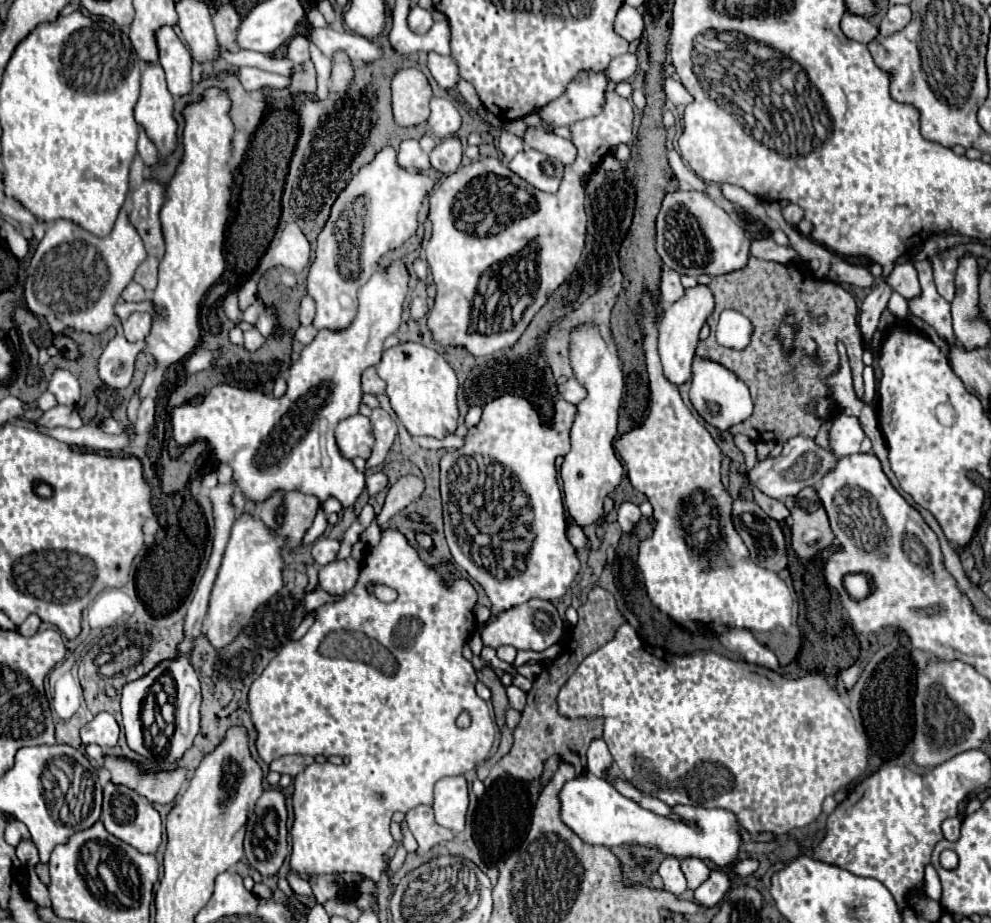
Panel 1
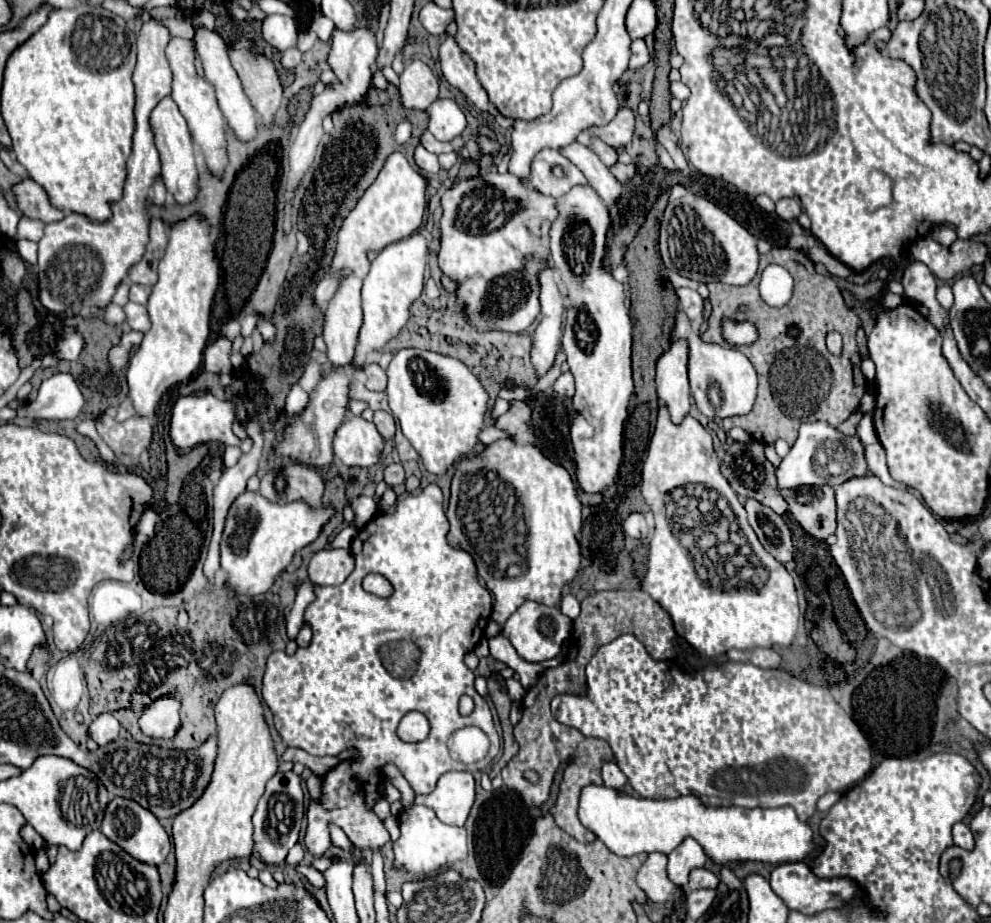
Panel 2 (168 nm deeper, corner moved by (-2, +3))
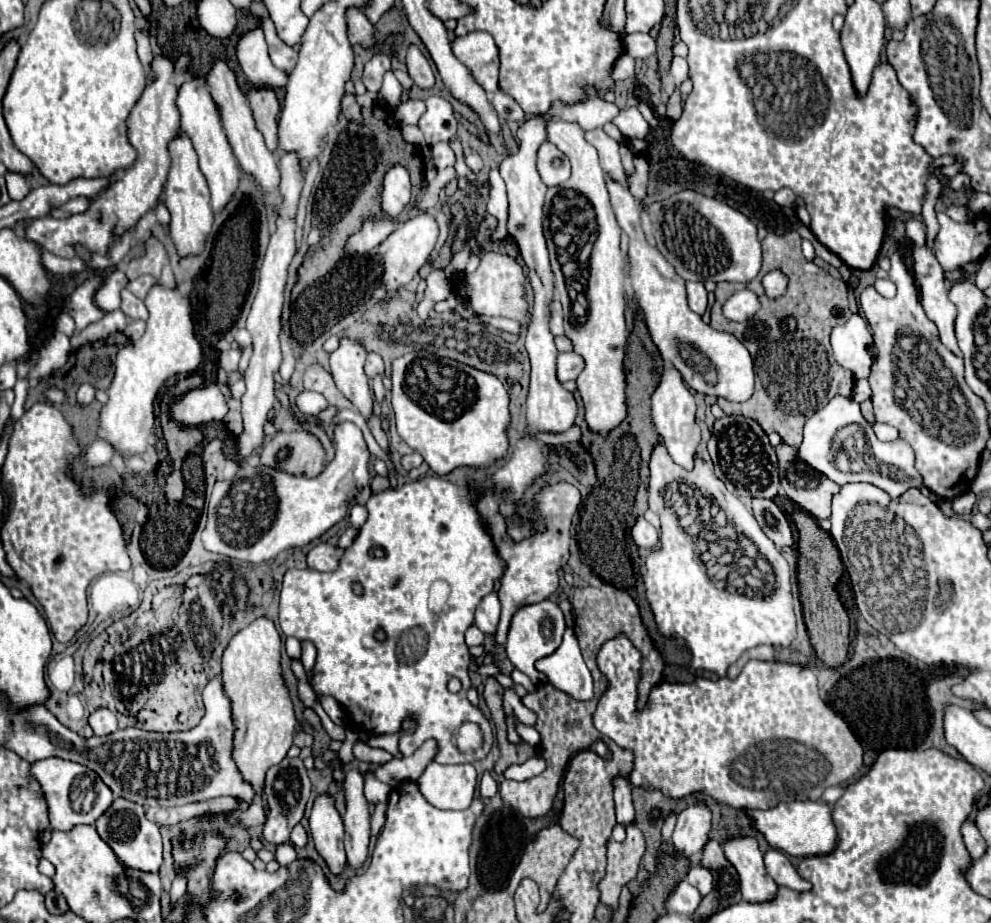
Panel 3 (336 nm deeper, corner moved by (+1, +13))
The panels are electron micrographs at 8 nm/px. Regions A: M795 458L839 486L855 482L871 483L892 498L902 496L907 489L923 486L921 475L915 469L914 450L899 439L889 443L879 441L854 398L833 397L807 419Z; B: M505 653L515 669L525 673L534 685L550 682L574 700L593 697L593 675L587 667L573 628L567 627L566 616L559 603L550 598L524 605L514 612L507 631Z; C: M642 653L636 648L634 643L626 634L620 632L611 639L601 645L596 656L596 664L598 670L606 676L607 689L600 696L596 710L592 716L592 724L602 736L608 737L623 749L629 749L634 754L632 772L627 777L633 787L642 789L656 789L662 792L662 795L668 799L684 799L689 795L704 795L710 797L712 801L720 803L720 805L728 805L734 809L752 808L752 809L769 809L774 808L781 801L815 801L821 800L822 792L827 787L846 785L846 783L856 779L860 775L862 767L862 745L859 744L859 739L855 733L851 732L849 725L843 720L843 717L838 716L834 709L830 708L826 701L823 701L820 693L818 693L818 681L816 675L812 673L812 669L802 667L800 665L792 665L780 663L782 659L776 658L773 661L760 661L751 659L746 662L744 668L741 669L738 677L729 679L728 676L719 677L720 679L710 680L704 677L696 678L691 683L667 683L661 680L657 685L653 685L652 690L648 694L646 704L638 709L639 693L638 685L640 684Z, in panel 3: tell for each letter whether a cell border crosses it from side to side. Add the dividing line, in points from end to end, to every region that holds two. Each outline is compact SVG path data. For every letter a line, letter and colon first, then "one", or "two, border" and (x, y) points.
A: one
B: two, border (567, 627), (562, 633), (561, 643), (535, 663), (535, 667), (549, 681)
C: one

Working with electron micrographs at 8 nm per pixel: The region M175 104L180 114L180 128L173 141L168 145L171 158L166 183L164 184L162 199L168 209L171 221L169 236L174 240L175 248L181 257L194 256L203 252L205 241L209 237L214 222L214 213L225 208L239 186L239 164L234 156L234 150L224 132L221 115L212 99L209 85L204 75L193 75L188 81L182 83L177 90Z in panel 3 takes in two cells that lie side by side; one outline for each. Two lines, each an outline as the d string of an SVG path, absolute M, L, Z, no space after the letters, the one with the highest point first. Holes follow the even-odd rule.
M193 75L188 81L182 83L177 90L175 104L180 114L180 128L190 137L194 150L198 154L200 169L208 182L213 212L218 212L219 209L225 208L233 194L237 192L239 164L224 132L220 112L212 99L205 76Z
M181 128L176 132L173 141L170 141L168 151L171 167L164 184L162 199L171 216L169 236L174 240L179 256L194 256L203 252L205 241L213 226L214 212L211 206L211 193L206 177L199 166L198 154L194 150L190 137Z

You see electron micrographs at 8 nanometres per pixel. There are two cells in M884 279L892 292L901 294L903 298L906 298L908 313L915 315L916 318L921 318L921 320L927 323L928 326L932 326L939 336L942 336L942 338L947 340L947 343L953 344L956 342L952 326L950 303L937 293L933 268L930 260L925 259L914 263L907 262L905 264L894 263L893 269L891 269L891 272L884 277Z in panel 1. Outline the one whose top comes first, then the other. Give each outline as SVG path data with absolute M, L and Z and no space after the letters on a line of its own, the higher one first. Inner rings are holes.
M920 260L913 263L918 272L920 282L920 293L914 298L906 299L908 313L921 318L928 326L932 326L939 336L945 338L947 343L956 342L950 303L937 293L934 282L934 273L930 260Z
M912 262L895 264L891 272L884 277L892 292L901 294L903 298L911 299L920 293L918 272Z

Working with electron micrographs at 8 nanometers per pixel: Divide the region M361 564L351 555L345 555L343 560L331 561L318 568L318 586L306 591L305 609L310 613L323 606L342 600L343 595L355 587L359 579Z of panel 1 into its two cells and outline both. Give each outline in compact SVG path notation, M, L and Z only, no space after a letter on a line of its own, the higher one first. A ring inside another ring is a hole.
M345 555L343 560L331 561L318 568L318 586L334 595L345 595L355 587L359 579L361 564L351 555Z
M316 586L315 589L306 591L305 609L306 613L310 613L323 606L323 604L329 604L342 600L342 595L329 594L326 590L323 590L321 586Z

